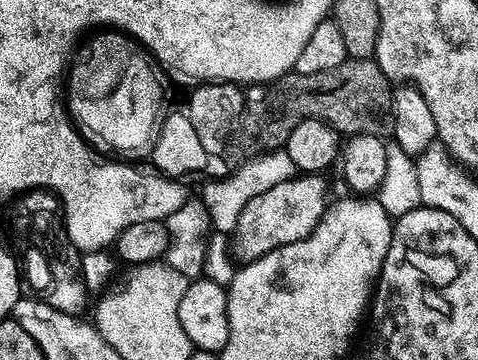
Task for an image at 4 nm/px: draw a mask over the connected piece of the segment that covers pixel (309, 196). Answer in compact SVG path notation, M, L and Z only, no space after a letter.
M321 173L294 175L290 181L275 183L275 187L263 191L263 195L255 195L255 199L243 207L237 220L236 252L241 252L246 262L251 262L267 255L267 251L275 251L275 247L287 247L287 243L299 243L299 239L311 235L327 208L325 196L329 193L329 185L323 178Z

